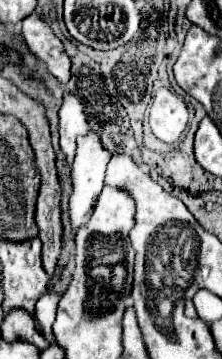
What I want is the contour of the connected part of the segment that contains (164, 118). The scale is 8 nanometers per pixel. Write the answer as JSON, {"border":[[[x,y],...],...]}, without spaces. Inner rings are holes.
{"border":[[[159,88],[149,112],[151,132],[159,140],[167,144],[175,144],[181,138],[187,120],[189,120],[187,104],[169,88]]]}

